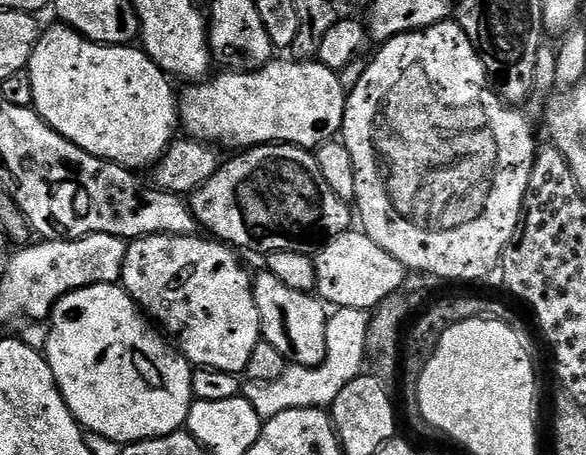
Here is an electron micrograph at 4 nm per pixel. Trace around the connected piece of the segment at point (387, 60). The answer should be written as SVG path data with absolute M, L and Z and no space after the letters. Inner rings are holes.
M448 20L427 26L423 30L413 30L410 34L398 34L395 38L388 38L378 47L375 59L363 66L363 74L357 84L349 91L347 107L343 117L341 141L345 148L349 148L349 156L353 156L355 169L355 197L353 199L357 218L363 221L362 233L368 234L373 244L381 244L389 256L401 260L401 264L408 271L420 274L432 274L441 277L448 283L475 282L483 278L491 269L498 267L503 261L505 248L515 239L519 224L523 217L523 201L525 192L529 188L529 176L533 172L535 163L535 130L531 122L522 114L522 109L512 108L499 97L494 89L487 87L489 75L483 61L479 59L479 51L465 36L458 21ZM450 54L456 54L459 62L451 62Z

